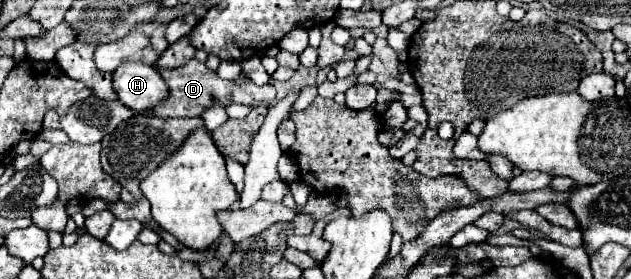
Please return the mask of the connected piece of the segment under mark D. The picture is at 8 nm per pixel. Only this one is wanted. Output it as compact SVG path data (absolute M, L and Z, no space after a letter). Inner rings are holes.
M191 59L179 69L157 69L157 71L161 73L163 81L167 83L169 95L155 109L145 109L143 113L135 113L135 115L145 115L145 117L151 117L151 115L153 117L201 117L213 105L223 105L223 107L227 107L231 103L257 105L261 101L273 101L275 99L275 87L271 83L255 85L253 81L245 81L245 83L225 81L199 59Z

